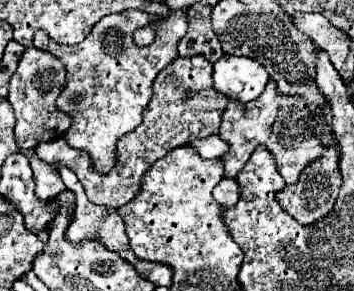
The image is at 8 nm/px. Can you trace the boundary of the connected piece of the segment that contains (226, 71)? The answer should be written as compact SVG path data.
M224 54L218 62L214 62L214 88L240 102L258 98L268 78L270 76L264 66L248 56Z

